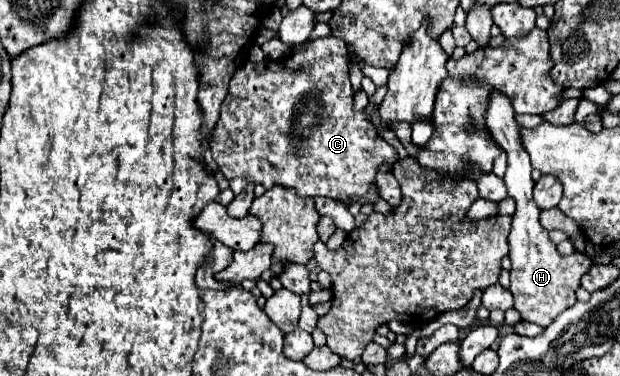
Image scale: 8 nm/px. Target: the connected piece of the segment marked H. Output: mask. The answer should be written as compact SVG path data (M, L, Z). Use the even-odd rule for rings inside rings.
M494 92L490 96L486 124L492 132L492 138L500 144L500 148L508 156L508 170L503 181L508 188L510 198L516 202L516 214L512 216L512 232L508 236L510 260L512 260L510 292L516 302L514 308L520 310L526 322L534 322L546 328L550 322L556 320L560 312L576 304L576 290L580 288L580 278L590 270L592 260L580 252L574 252L570 256L560 256L560 252L556 250L556 244L548 238L548 230L540 226L540 220L538 220L540 208L532 200L534 180L530 178L530 172L532 172L530 158L522 146L520 128L514 118L512 104L506 96L500 96L500 92Z

